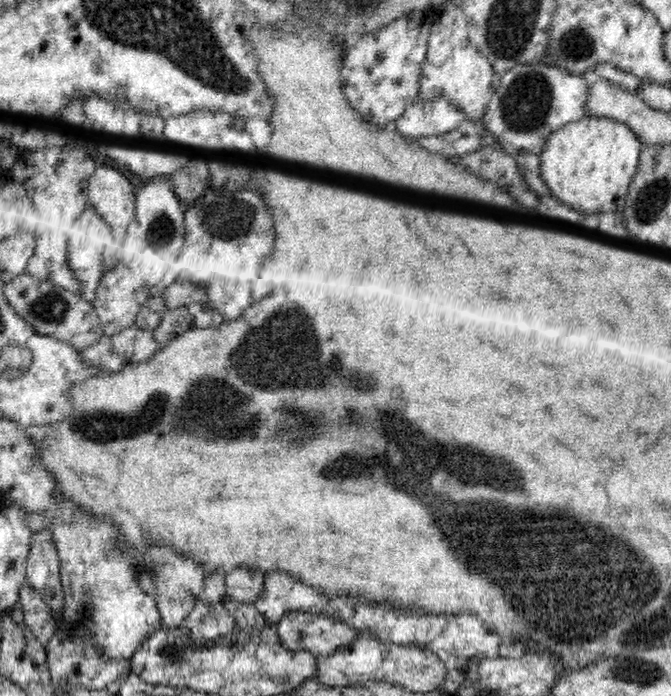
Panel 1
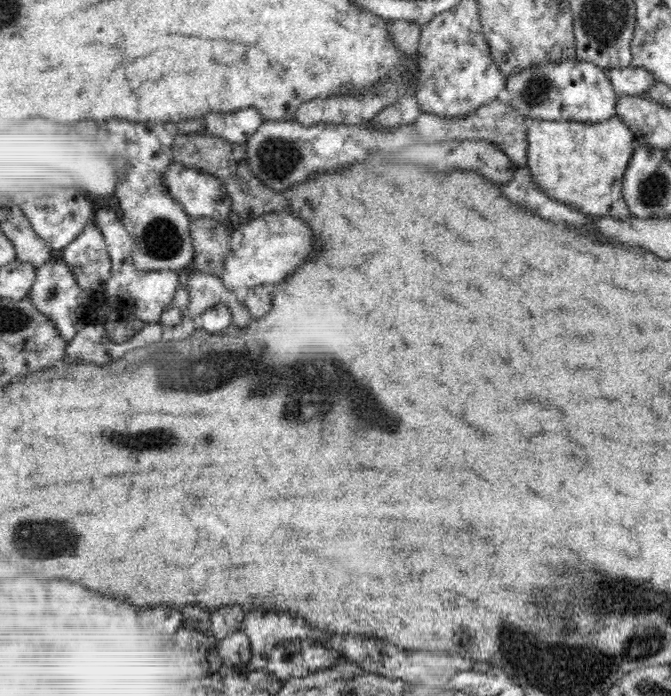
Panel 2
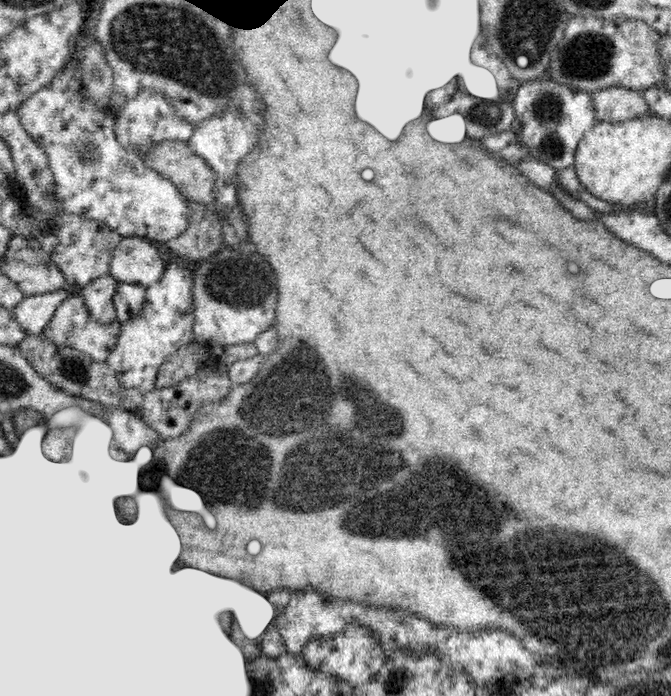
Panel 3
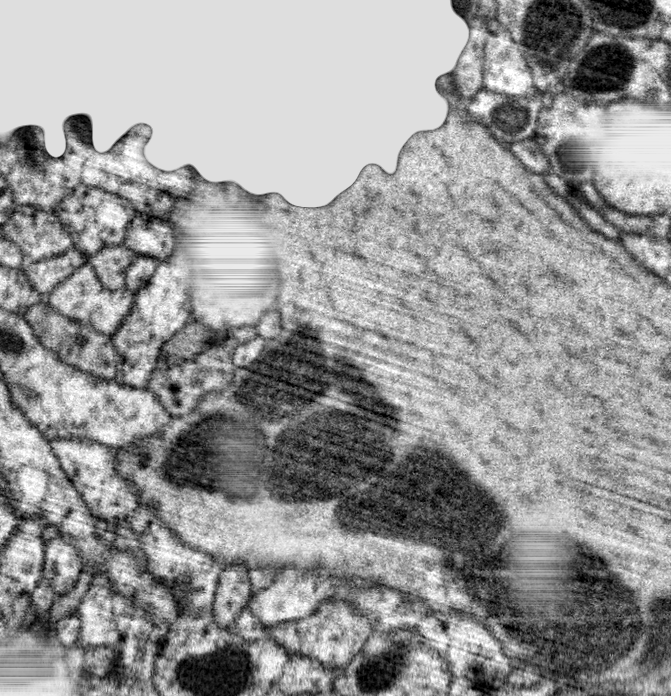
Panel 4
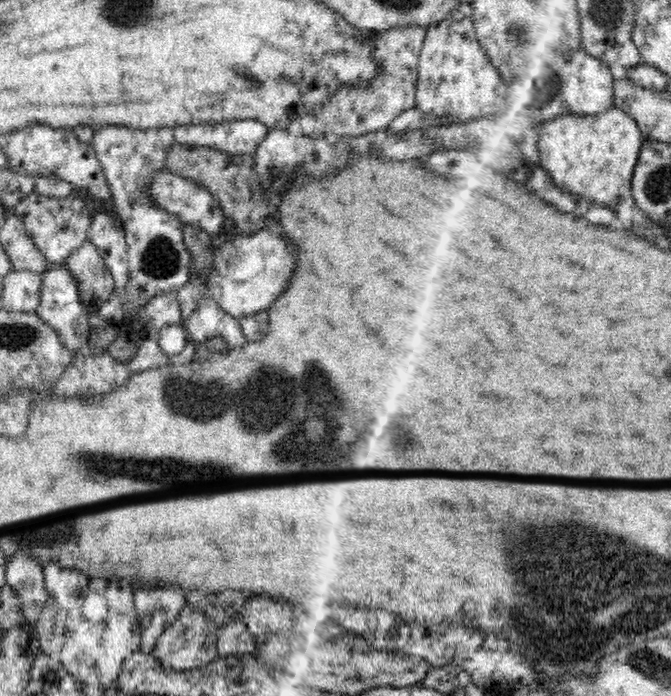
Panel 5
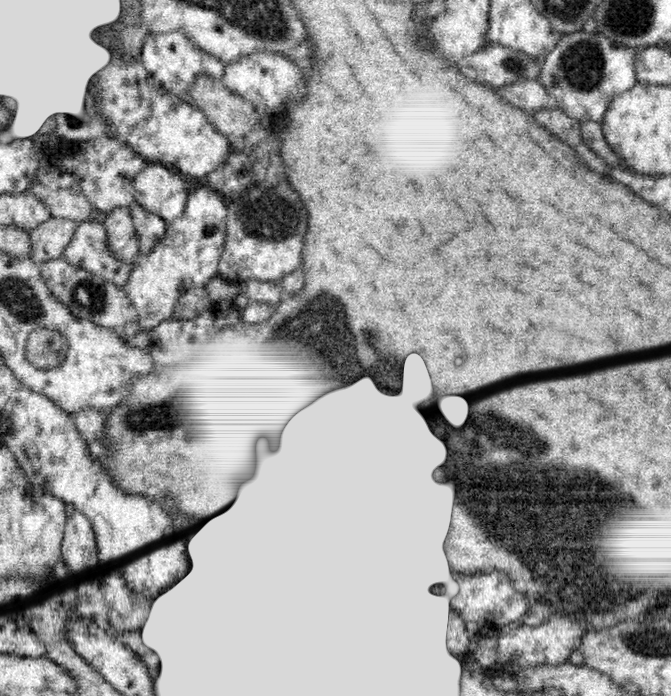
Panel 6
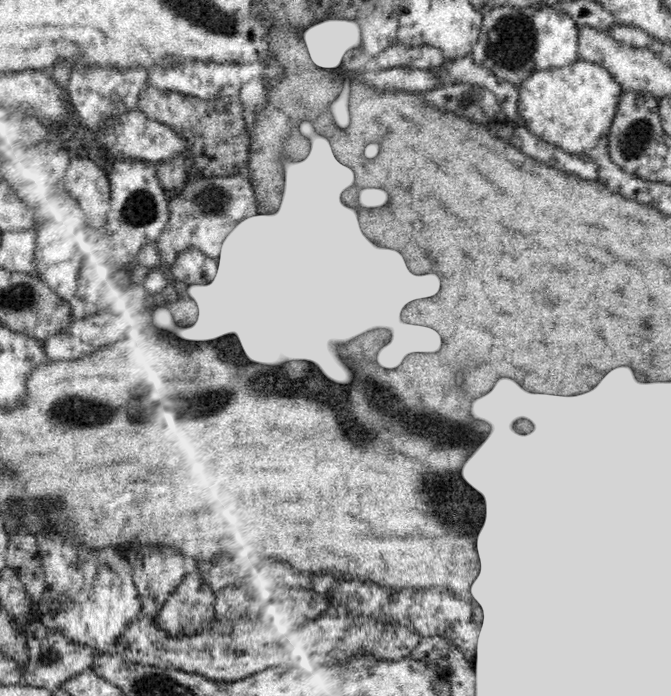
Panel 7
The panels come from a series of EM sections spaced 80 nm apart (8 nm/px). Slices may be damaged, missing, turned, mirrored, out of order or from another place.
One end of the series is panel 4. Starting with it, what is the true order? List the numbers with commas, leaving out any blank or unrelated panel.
4, 3, 6, 1, 7, 5, 2

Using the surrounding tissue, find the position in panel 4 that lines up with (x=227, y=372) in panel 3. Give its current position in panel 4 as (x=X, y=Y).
(x=225, y=355)

